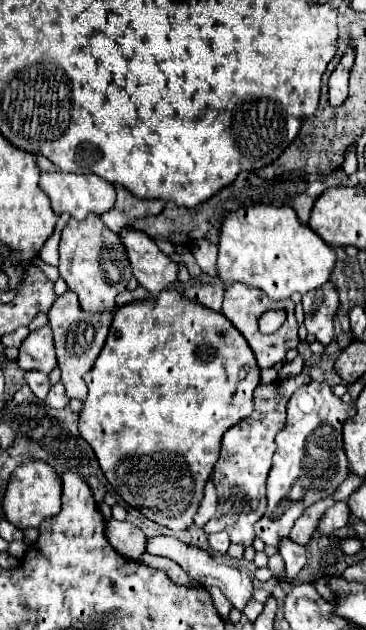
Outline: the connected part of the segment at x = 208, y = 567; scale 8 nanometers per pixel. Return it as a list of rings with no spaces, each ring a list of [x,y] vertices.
[[[156,536],[156,538],[146,538],[146,552],[154,554],[154,556],[164,556],[164,558],[174,560],[200,586],[218,586],[226,594],[226,598],[232,602],[232,606],[238,608],[238,610],[242,610],[246,606],[246,602],[250,600],[250,594],[252,594],[250,582],[252,580],[248,578],[248,574],[244,574],[244,572],[240,572],[236,568],[218,564],[216,560],[212,560],[212,556],[208,552],[204,552],[204,550],[200,550],[196,546],[188,546],[188,544],[180,542],[178,538],[172,538],[172,536]]]

